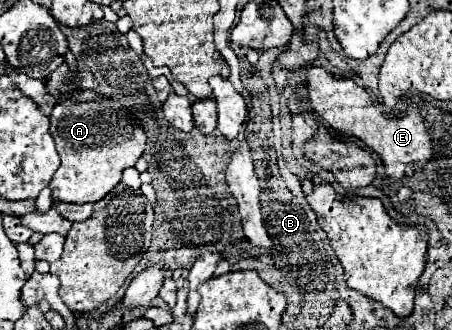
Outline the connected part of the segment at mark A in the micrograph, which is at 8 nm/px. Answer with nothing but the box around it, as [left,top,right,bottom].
[48,97,162,205]

